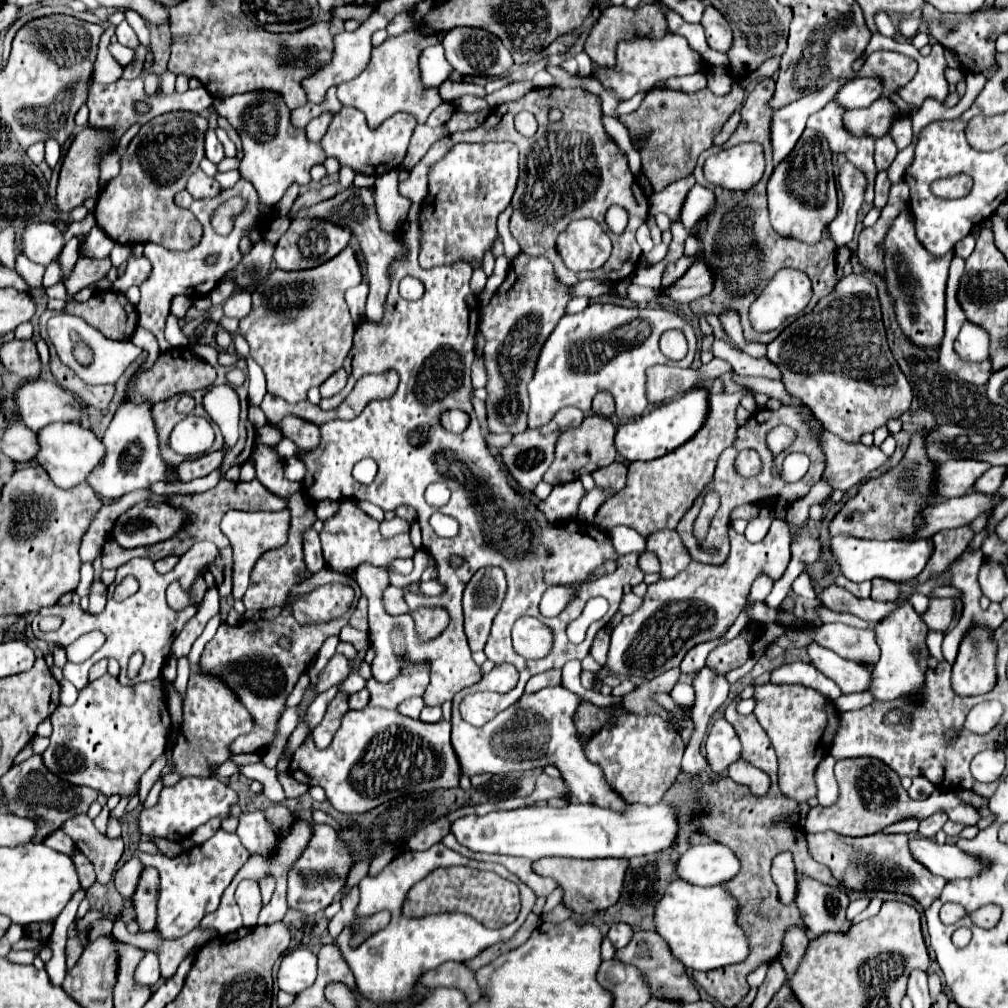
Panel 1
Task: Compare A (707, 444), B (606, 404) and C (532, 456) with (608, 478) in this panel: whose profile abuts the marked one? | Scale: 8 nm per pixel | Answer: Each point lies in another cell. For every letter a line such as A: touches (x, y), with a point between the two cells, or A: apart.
A: touches (626, 478)
B: apart
C: apart

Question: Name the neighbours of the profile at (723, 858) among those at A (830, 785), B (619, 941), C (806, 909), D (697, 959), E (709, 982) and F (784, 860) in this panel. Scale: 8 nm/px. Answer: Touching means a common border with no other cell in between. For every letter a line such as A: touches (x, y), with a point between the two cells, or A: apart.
A: apart
B: apart
C: apart
D: touches (699, 884)
E: touches (734, 854)
F: apart

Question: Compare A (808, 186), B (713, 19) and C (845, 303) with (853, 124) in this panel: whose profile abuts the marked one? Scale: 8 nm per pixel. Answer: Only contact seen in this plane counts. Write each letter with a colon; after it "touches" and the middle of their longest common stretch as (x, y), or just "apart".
A: apart
B: apart
C: apart

